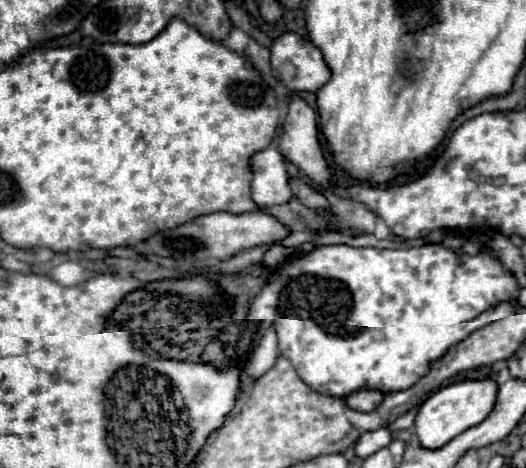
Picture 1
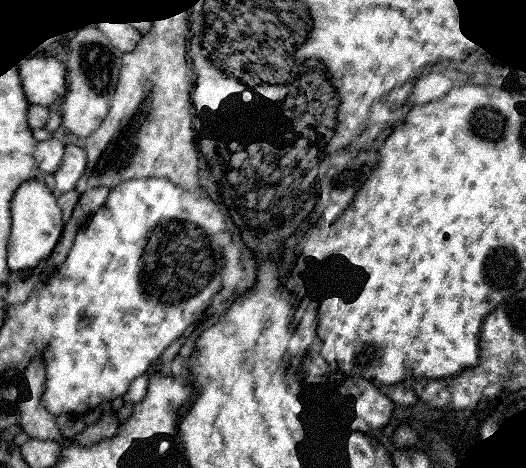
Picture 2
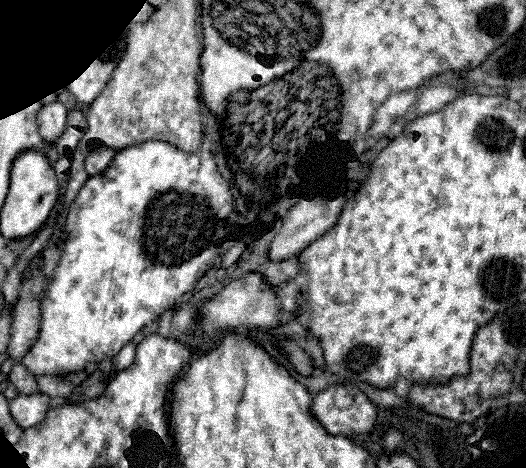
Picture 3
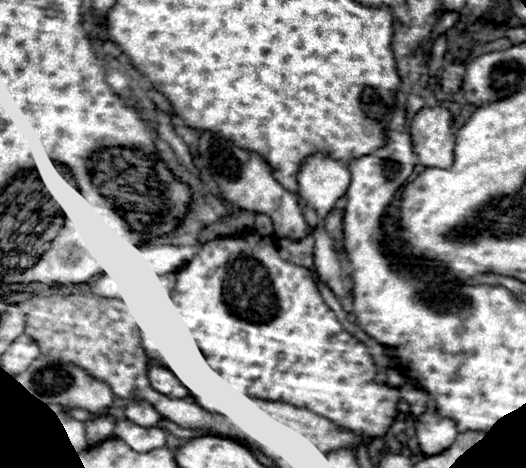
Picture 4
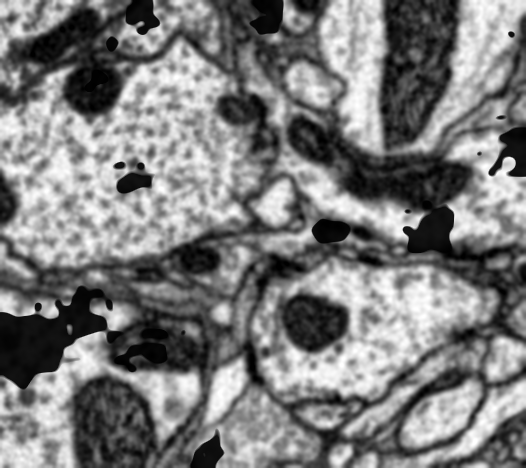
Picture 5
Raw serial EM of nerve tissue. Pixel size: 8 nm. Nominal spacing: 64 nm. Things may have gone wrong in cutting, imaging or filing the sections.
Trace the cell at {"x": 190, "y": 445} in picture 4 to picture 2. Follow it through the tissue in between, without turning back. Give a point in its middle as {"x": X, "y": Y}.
{"x": 36, "y": 221}

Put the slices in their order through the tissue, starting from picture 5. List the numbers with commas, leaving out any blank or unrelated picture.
5, 4, 1, 3, 2

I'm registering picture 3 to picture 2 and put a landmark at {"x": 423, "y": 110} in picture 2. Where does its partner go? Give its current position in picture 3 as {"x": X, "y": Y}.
{"x": 427, "y": 119}

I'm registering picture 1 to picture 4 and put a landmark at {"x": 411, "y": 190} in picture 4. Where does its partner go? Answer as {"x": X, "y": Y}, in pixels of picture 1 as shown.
{"x": 331, "y": 120}

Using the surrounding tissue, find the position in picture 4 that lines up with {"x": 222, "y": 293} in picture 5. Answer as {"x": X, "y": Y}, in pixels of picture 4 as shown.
{"x": 213, "y": 202}

